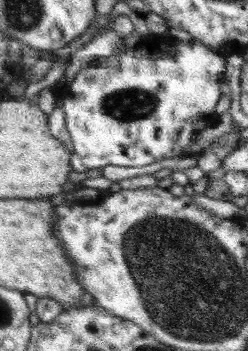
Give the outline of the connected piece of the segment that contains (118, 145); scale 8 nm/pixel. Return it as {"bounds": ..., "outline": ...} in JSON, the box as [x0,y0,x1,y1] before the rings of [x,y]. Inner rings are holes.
{"bounds":[63,39,225,172],"outline":[[[173,39],[174,44],[170,45],[170,50],[150,50],[150,48],[136,48],[132,50],[127,48],[120,54],[114,54],[108,57],[97,57],[91,61],[90,66],[79,70],[70,84],[66,86],[63,93],[63,111],[66,117],[66,129],[69,132],[73,142],[73,151],[71,152],[70,166],[72,171],[84,172],[93,168],[104,168],[108,164],[114,166],[148,166],[152,162],[158,162],[165,158],[176,158],[196,141],[198,135],[210,124],[214,123],[215,106],[223,95],[220,91],[220,80],[225,72],[225,57],[216,54],[216,51],[209,49],[200,41],[179,41]]]}

